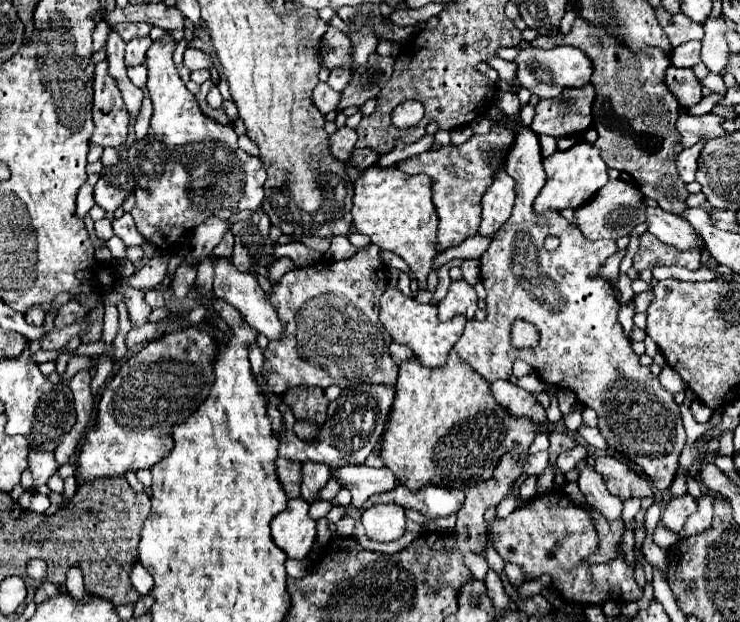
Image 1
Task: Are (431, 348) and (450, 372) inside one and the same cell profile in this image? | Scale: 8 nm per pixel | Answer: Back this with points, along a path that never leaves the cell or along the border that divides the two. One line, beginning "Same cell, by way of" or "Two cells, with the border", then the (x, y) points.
Two cells, with the border (414, 356), (418, 357), (419, 361), (421, 361), (421, 363), (425, 367), (440, 367), (445, 365), (449, 353), (453, 350)

